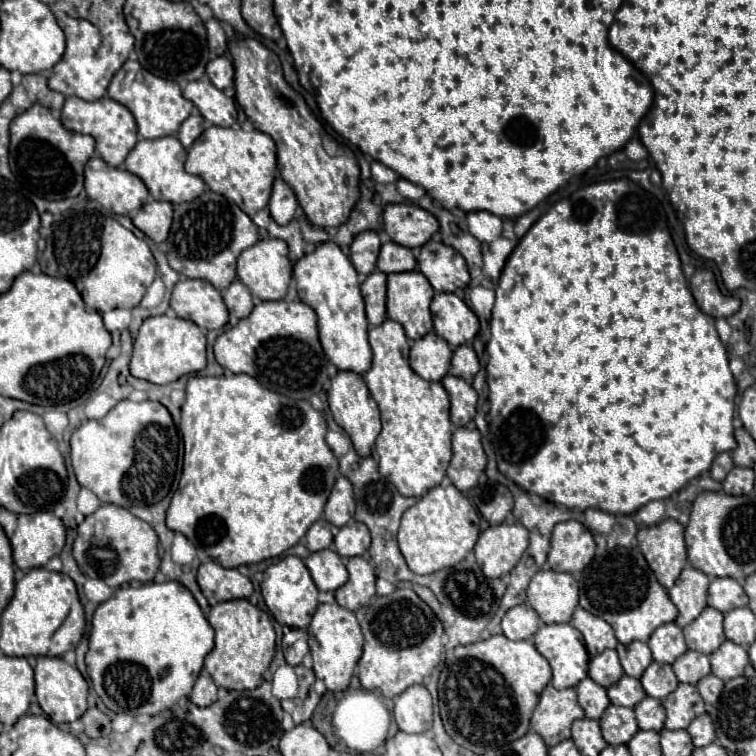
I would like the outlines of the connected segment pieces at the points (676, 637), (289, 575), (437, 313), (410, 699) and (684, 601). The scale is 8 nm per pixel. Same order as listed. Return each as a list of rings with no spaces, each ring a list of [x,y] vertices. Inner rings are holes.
[[[667,623],[655,629],[649,639],[649,649],[657,663],[673,663],[687,651],[687,643],[683,631],[675,623]]]
[[[287,555],[287,557],[279,559],[277,563],[273,563],[265,569],[263,583],[261,583],[261,593],[265,597],[265,603],[267,603],[269,611],[277,619],[277,623],[289,625],[289,627],[307,629],[309,623],[311,623],[311,617],[313,617],[313,613],[319,605],[319,601],[317,601],[319,589],[315,587],[313,579],[311,579],[311,573],[305,567],[303,559],[299,559],[295,555]]]
[[[437,293],[431,303],[431,315],[435,333],[453,347],[471,343],[479,333],[477,315],[455,293]]]
[[[411,685],[411,687],[409,687],[409,689],[405,689],[405,691],[401,693],[401,695],[395,695],[395,697],[384,697],[384,698],[388,698],[391,700],[395,698],[395,707],[393,707],[393,715],[395,715],[395,722],[399,729],[395,735],[397,735],[399,731],[405,731],[405,733],[425,733],[425,731],[429,731],[429,729],[431,729],[431,725],[433,725],[433,703],[431,703],[431,695],[429,695],[429,691],[427,691],[427,689],[423,687],[423,685]]]
[[[685,567],[673,589],[669,589],[669,597],[679,609],[679,617],[675,623],[679,627],[689,625],[705,607],[707,607],[707,589],[709,577],[693,567]]]

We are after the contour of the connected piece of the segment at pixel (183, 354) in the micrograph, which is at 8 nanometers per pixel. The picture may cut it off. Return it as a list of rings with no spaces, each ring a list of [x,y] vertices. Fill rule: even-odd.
[[[168,315],[149,317],[143,321],[135,337],[135,349],[131,357],[131,375],[151,383],[167,385],[177,381],[183,375],[199,373],[207,365],[205,343],[207,341],[203,331],[193,321]]]

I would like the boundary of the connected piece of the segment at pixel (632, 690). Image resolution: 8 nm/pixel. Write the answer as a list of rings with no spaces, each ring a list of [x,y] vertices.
[[[623,675],[615,685],[611,685],[607,689],[607,695],[613,705],[621,705],[621,707],[635,707],[645,697],[639,679],[627,675]]]

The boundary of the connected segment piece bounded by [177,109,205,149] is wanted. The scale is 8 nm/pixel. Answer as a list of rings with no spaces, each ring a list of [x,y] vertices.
[[[193,109],[193,113],[181,123],[177,139],[183,143],[185,149],[189,149],[193,145],[193,141],[205,131],[205,119],[201,117],[201,113],[197,109]]]

